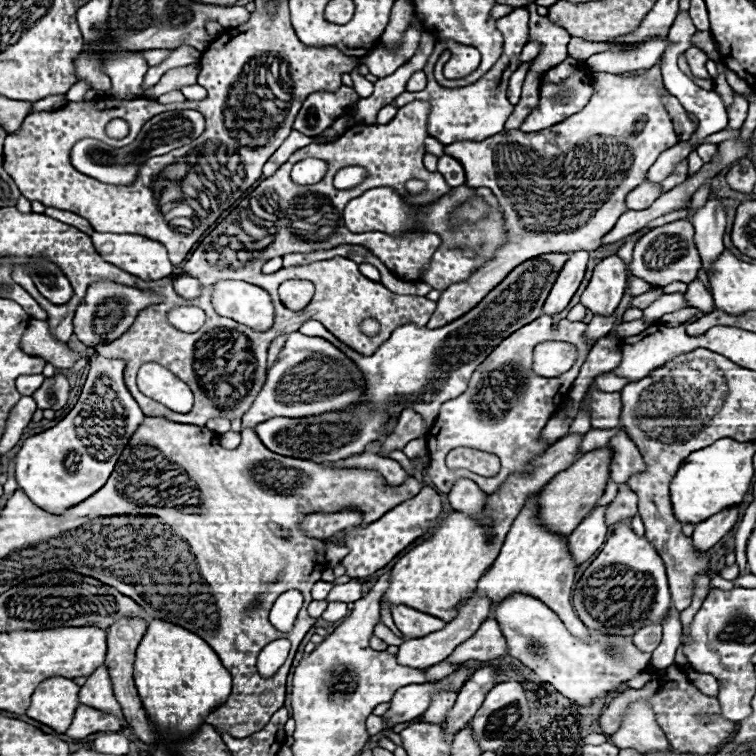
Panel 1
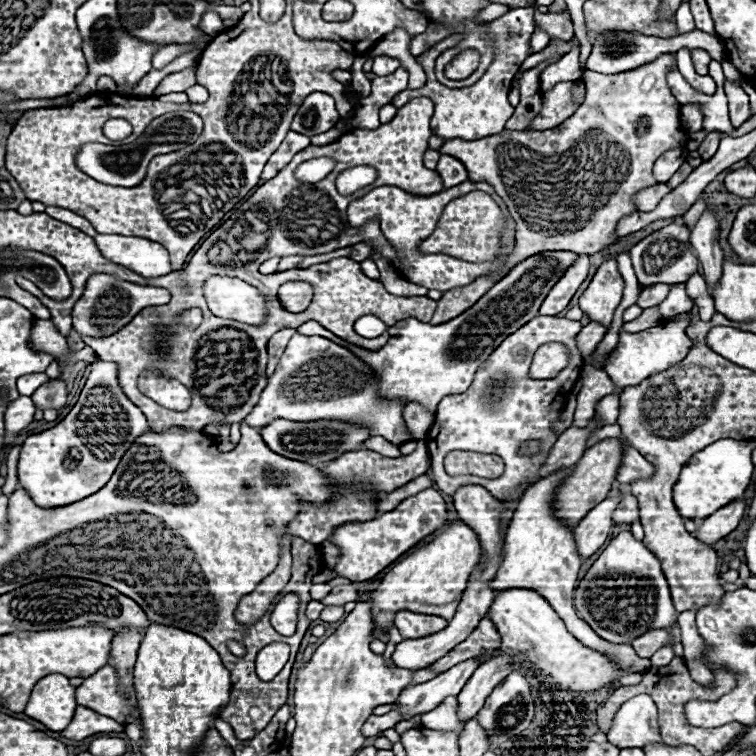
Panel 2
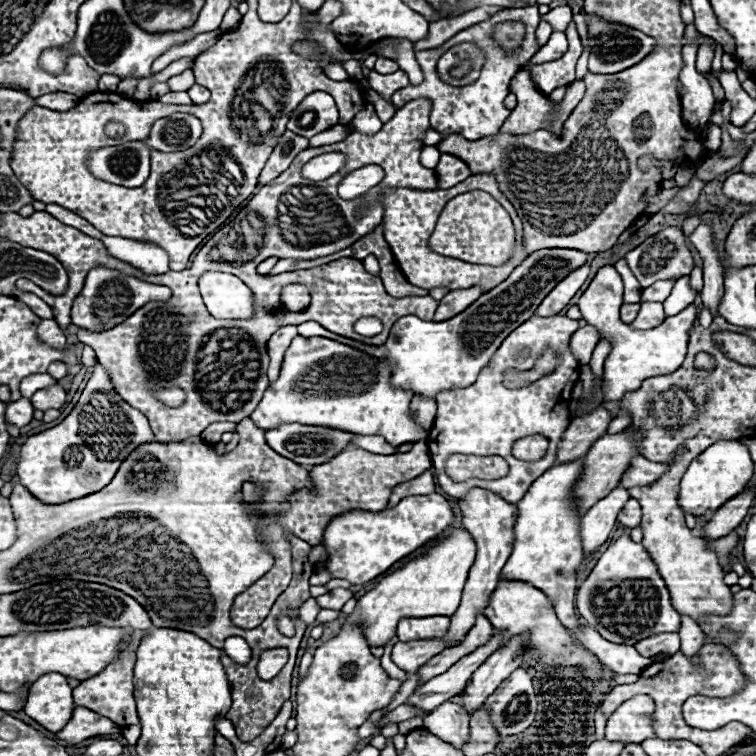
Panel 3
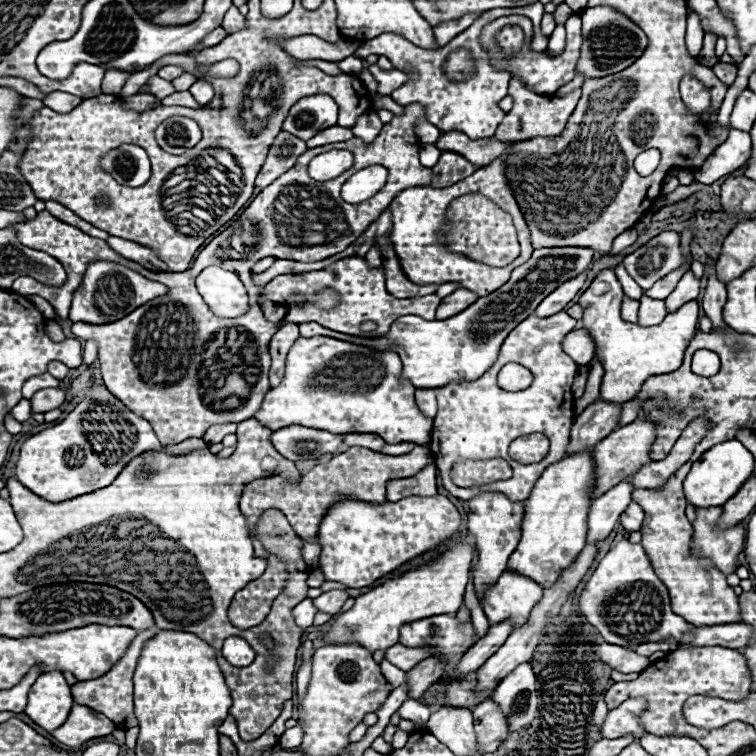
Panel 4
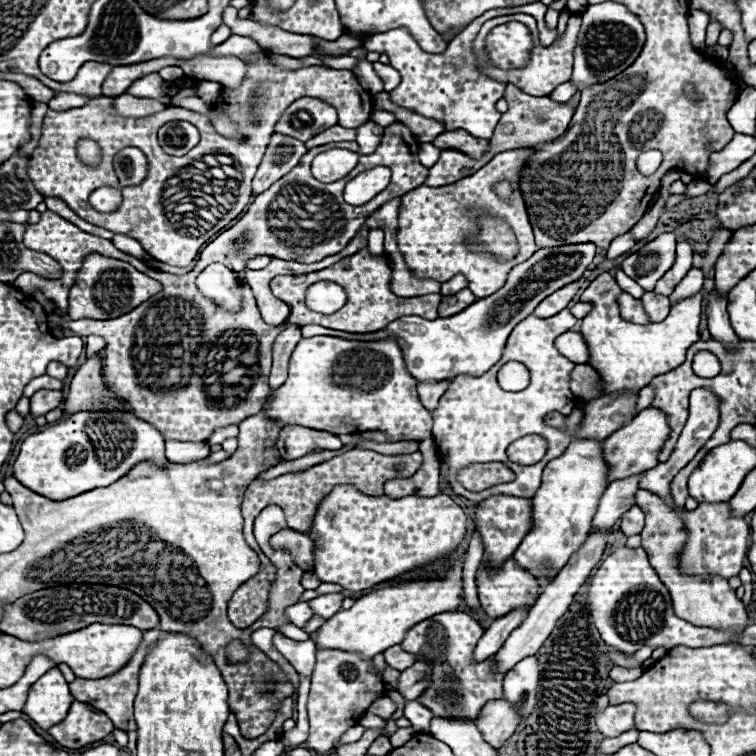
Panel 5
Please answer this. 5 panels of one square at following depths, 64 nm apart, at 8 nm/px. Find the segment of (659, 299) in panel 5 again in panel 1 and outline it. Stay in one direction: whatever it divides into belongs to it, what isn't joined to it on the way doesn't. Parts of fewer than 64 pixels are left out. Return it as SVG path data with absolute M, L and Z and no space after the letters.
M642 318L642 320L634 320L634 322L622 322L620 326L618 326L618 336L620 338L624 338L624 336L636 336L636 334L640 334L642 330L646 330L650 324Z

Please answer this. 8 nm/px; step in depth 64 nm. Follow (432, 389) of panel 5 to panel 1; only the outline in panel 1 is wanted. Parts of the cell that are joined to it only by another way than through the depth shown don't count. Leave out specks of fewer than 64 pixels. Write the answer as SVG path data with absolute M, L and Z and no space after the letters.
M406 408L400 418L398 424L394 428L394 432L384 440L384 450L382 454L390 452L390 450L402 450L410 440L422 438L426 434L426 424L422 420L422 416L418 412L412 412L412 408Z

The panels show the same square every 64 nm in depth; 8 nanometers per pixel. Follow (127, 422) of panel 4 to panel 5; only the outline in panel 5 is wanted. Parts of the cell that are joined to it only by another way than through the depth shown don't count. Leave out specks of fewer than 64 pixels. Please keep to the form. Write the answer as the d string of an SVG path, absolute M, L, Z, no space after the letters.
M102 408L94 412L78 412L44 432L28 436L14 462L14 478L32 492L50 500L66 500L82 492L114 484L138 462L154 462L158 466L168 462L162 434L134 414Z

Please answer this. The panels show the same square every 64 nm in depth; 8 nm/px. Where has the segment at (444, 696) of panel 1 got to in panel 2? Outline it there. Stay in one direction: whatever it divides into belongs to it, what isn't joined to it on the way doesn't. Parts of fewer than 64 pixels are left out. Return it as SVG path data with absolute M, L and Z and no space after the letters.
M454 696L444 698L444 702L440 706L436 706L432 712L426 712L422 716L422 726L426 728L434 728L440 732L456 732L462 734L464 730L464 722L458 718L458 702Z

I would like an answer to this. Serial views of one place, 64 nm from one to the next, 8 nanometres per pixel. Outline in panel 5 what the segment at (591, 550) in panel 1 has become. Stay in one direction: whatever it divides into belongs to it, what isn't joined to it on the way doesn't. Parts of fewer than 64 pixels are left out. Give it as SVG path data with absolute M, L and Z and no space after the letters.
M642 472L636 476L628 476L624 480L614 480L608 484L606 492L602 494L598 512L592 520L592 528L610 528L616 520L626 512L626 508L634 506L634 492L638 492L638 482Z

